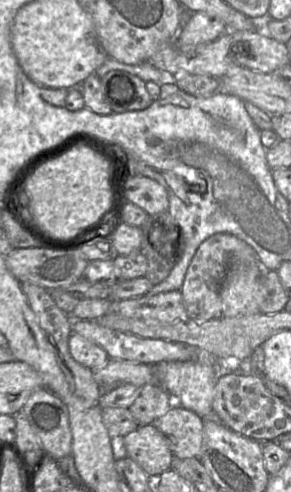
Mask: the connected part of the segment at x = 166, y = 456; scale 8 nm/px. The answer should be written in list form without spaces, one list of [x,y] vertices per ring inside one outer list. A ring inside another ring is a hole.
[[[140,425],[123,437],[127,457],[149,476],[159,476],[171,469],[173,453],[164,435],[153,425]]]

